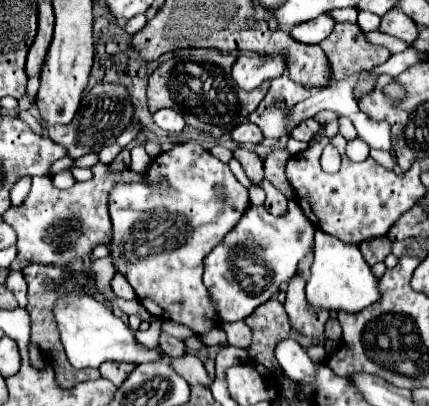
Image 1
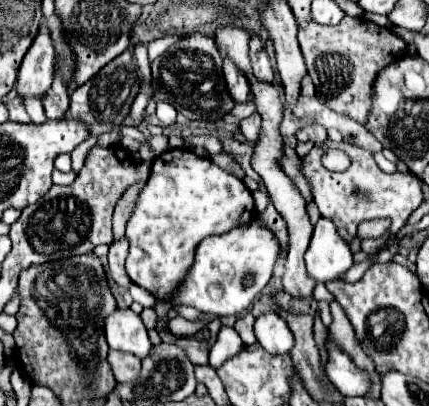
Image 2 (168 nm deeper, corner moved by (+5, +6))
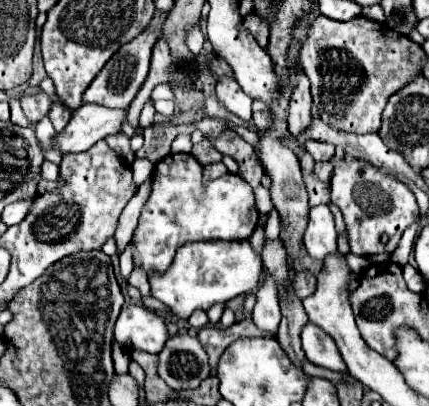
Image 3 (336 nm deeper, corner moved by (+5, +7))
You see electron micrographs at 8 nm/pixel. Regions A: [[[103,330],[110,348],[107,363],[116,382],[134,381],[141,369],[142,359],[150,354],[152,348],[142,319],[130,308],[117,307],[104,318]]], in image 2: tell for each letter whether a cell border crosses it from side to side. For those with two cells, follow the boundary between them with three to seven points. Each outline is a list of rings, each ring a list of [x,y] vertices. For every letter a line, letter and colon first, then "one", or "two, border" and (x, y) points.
A: two, border (109, 349), (133, 353), (141, 359)

